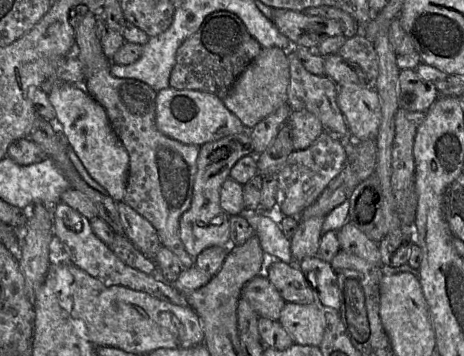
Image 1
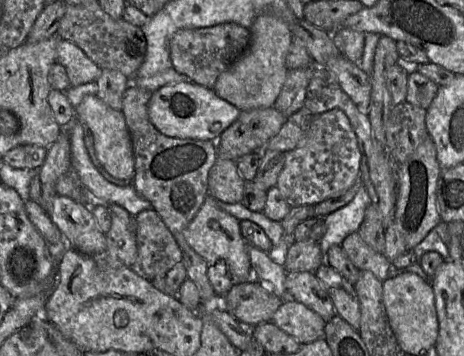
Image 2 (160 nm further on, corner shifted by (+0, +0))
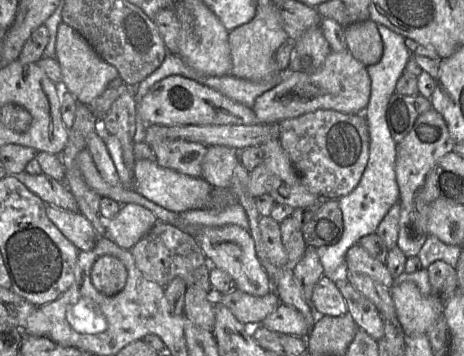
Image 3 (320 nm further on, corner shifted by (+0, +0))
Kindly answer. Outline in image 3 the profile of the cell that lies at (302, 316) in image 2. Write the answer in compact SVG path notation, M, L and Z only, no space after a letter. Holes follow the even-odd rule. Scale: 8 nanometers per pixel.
M279 303L260 325L272 331L305 338L311 330L311 326L300 312L282 303Z

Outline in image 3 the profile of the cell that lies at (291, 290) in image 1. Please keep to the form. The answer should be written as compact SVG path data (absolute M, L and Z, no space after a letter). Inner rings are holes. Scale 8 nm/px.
M322 276L314 286L312 308L318 316L342 316L348 313L347 303L336 283L326 276Z

